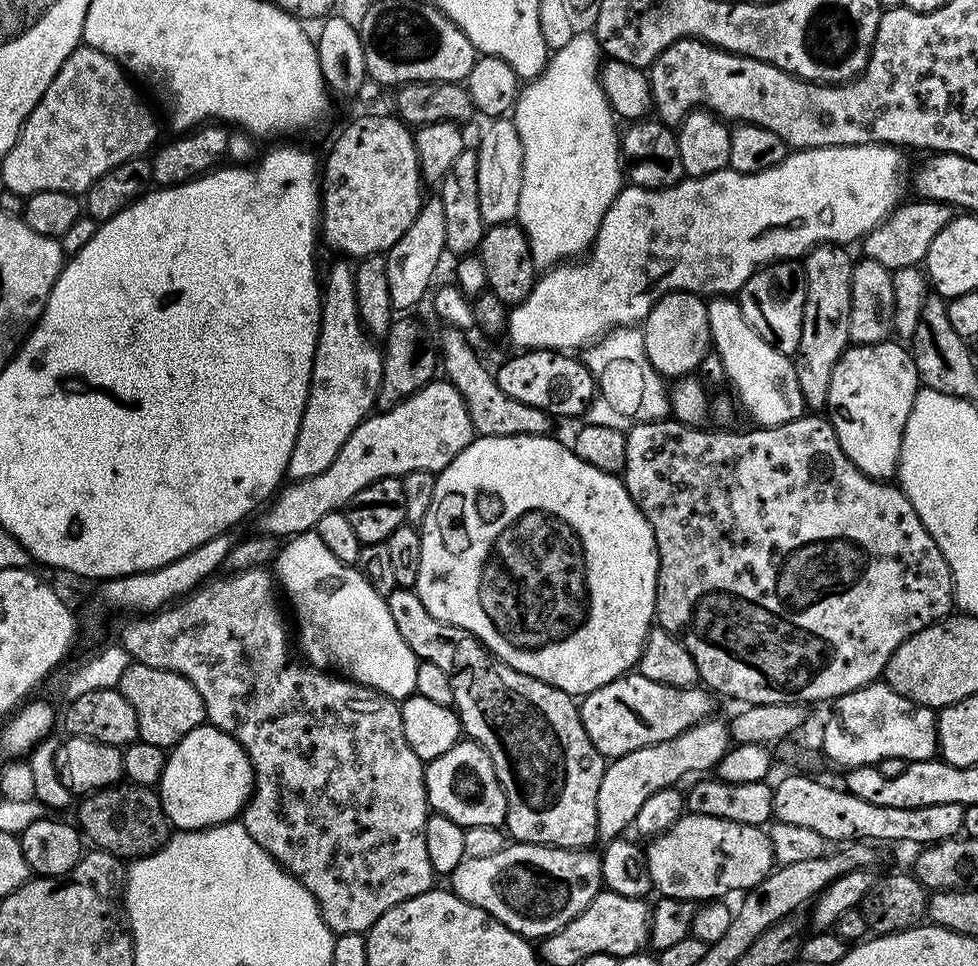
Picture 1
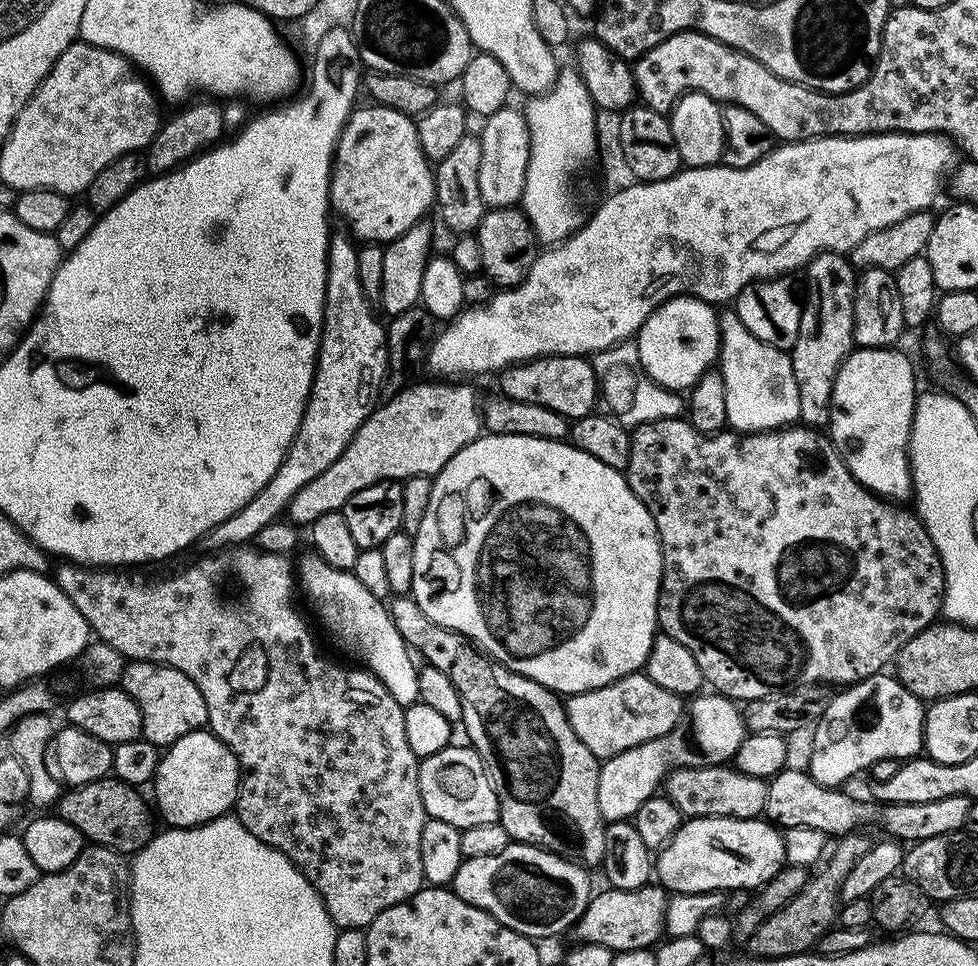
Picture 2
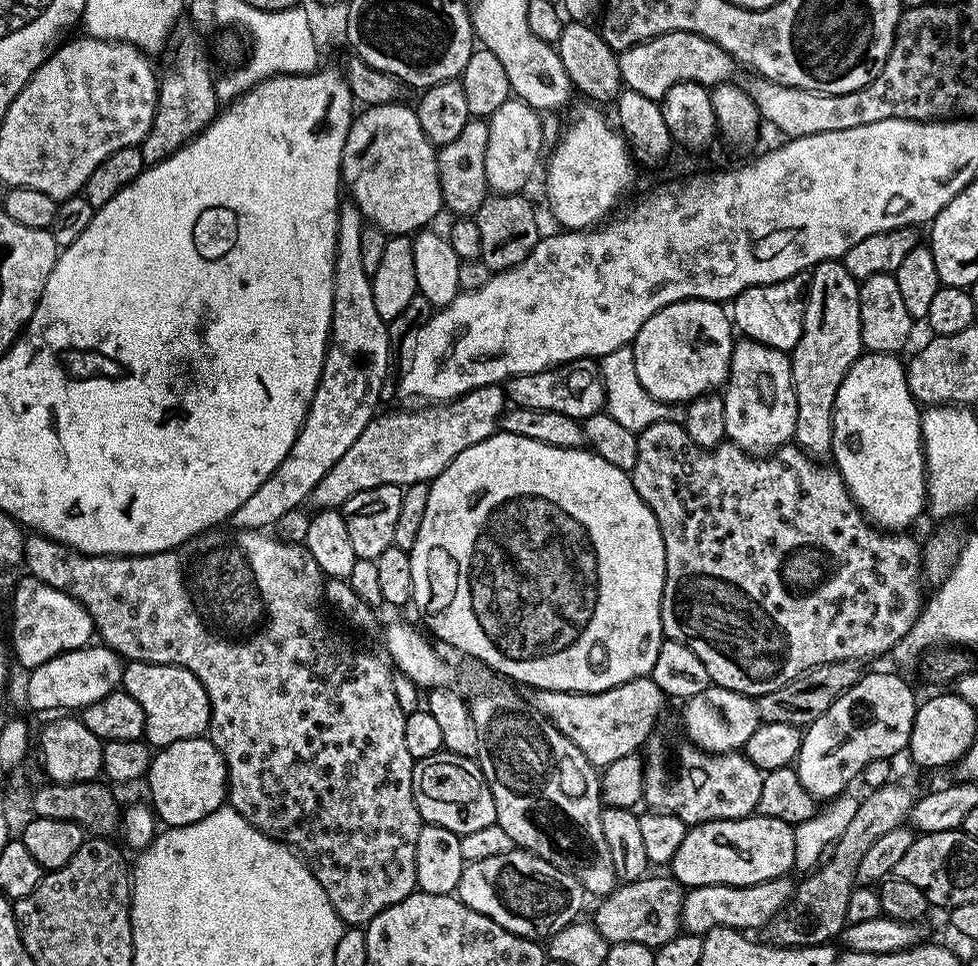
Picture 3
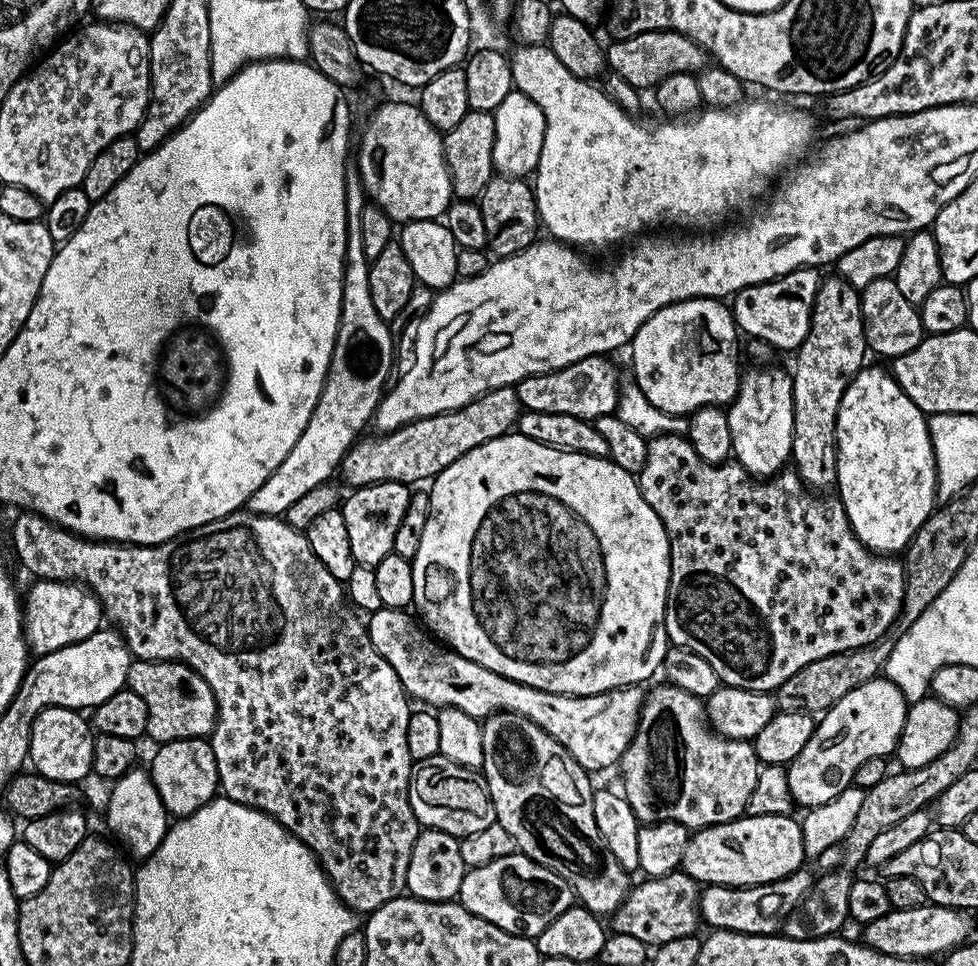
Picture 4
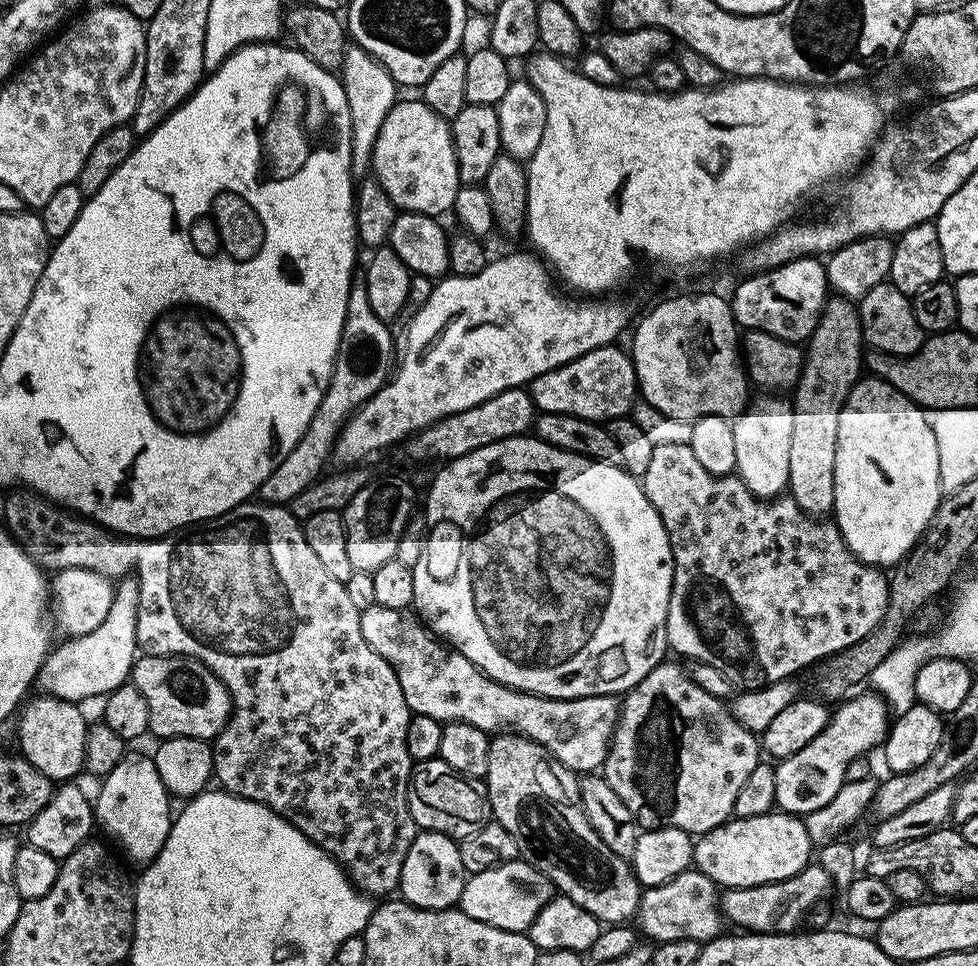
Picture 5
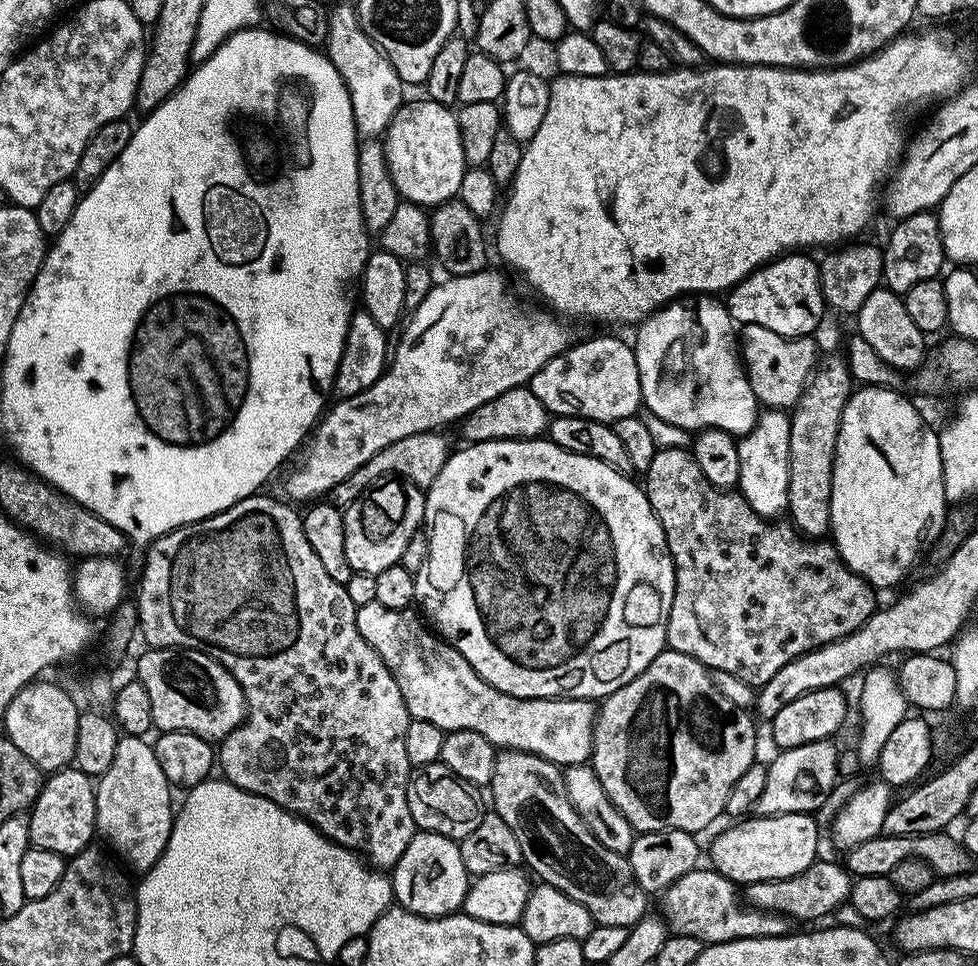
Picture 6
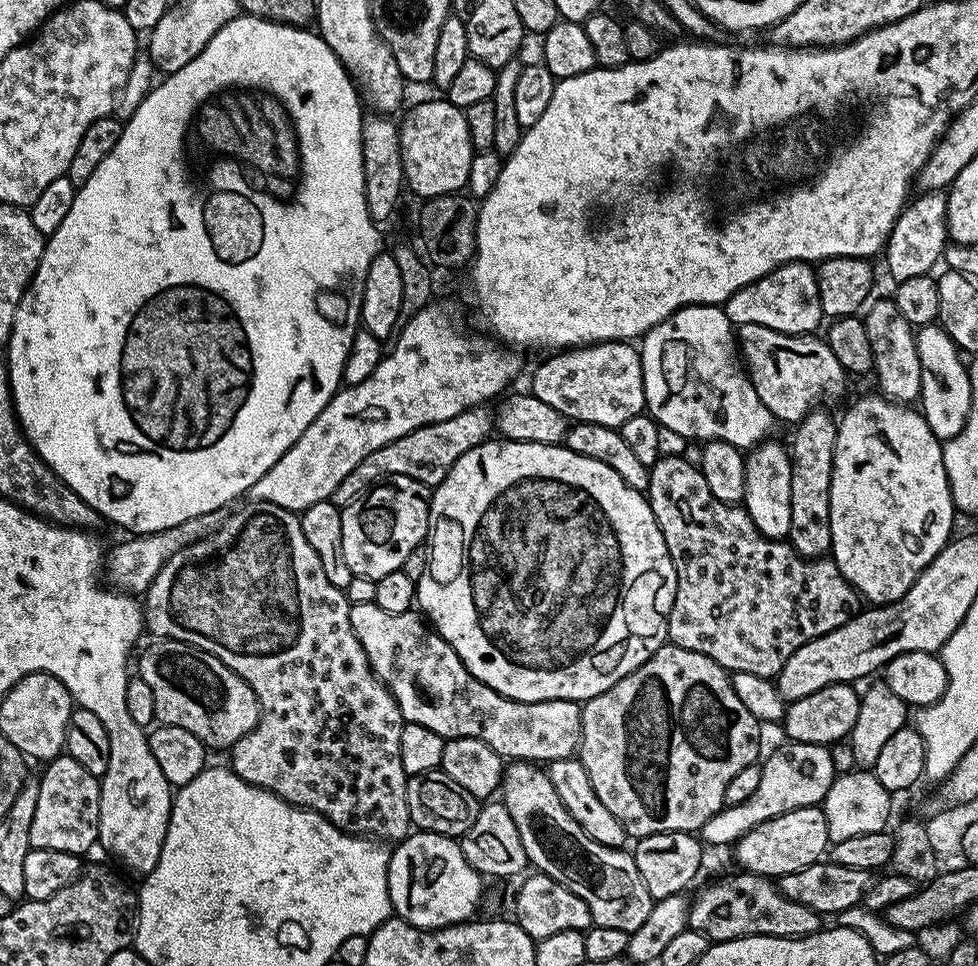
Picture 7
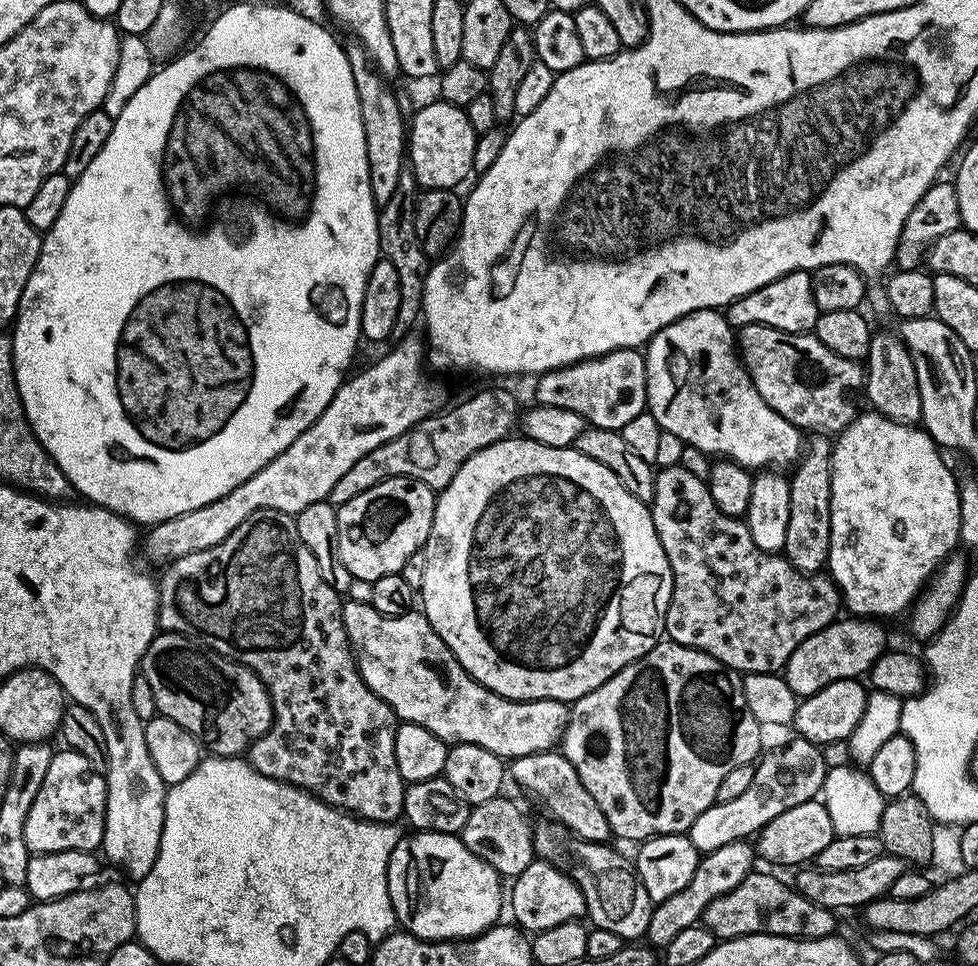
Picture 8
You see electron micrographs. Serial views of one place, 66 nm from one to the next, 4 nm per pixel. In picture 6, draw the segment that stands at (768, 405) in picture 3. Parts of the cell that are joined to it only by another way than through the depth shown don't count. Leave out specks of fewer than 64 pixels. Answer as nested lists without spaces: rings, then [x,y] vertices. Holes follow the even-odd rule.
[[[764,410],[756,417],[756,424],[747,436],[739,437],[740,495],[765,518],[780,518],[788,511],[788,475],[790,474],[789,413],[784,410]],[[781,515],[781,516],[780,516]]]

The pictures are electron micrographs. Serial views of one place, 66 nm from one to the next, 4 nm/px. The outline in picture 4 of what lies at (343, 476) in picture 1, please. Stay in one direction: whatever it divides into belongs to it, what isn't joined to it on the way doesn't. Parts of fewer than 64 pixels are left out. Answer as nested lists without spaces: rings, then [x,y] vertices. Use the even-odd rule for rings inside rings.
[[[515,387],[495,388],[458,410],[415,420],[393,432],[373,435],[373,440],[361,438],[344,456],[343,483],[348,483],[349,489],[355,490],[378,482],[416,486],[419,480],[431,481],[439,472],[446,470],[450,462],[458,462],[462,454],[470,454],[474,446],[482,446],[494,438],[509,435],[521,415]]]

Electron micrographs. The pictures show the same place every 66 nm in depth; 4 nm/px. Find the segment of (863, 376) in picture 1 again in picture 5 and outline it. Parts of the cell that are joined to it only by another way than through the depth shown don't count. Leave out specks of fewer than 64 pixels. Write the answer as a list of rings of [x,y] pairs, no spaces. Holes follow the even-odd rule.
[[[861,378],[850,390],[842,410],[838,414],[838,442],[834,450],[834,506],[831,515],[834,523],[842,534],[842,538],[848,543],[848,548],[864,564],[870,564],[873,568],[892,570],[905,561],[913,548],[921,542],[921,537],[932,526],[939,504],[942,499],[940,487],[940,467],[938,466],[938,442],[934,438],[934,430],[929,413],[915,404],[910,398],[906,398],[897,388],[890,386],[887,380],[875,378]]]

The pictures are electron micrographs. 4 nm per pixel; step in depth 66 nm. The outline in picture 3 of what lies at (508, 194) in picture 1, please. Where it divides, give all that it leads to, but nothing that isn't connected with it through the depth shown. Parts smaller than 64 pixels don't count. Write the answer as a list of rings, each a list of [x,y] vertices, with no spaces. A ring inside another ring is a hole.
[[[509,98],[494,110],[492,116],[487,117],[488,129],[490,130],[490,143],[486,146],[486,182],[489,189],[496,194],[523,193],[524,187],[532,180],[532,175],[536,172],[536,167],[541,167],[540,150],[544,146],[546,133],[544,130],[544,120],[537,109],[530,107],[526,102]]]

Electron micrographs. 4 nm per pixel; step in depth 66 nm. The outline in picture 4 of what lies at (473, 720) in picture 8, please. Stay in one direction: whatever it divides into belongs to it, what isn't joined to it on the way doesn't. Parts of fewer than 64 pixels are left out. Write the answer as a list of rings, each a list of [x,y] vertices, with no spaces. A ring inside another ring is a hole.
[[[380,608],[367,617],[366,627],[374,650],[378,650],[378,654],[382,654],[382,658],[386,658],[390,666],[394,666],[394,674],[398,674],[404,691],[413,701],[425,700],[428,703],[425,705],[436,710],[457,708],[462,710],[462,714],[470,714],[479,721],[483,721],[496,712],[516,712],[519,716],[524,716],[527,720],[532,720],[538,726],[542,726],[542,730],[546,730],[550,738],[557,740],[572,755],[574,762],[578,762],[578,766],[582,766],[589,774],[597,774],[596,772],[602,771],[603,768],[615,769],[619,765],[626,746],[630,746],[634,738],[640,721],[640,712],[644,709],[646,692],[643,687],[615,688],[593,696],[554,694],[519,684],[502,674],[494,674],[494,670],[486,670],[486,666],[478,666],[478,662],[470,662],[470,658],[462,658],[462,654],[452,651],[435,635],[429,634],[425,625],[411,611],[399,608]]]

